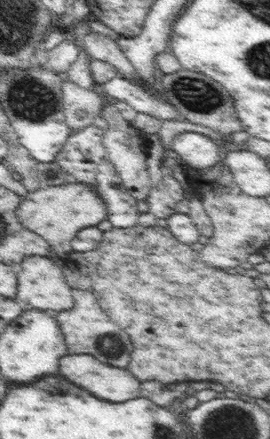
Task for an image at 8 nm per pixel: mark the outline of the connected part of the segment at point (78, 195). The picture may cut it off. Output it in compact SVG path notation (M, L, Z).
M77 181L28 191L16 207L16 216L23 227L47 241L55 256L63 259L71 253L71 239L75 239L77 232L85 227L96 226L106 219L107 214L107 206L98 193L90 185Z

